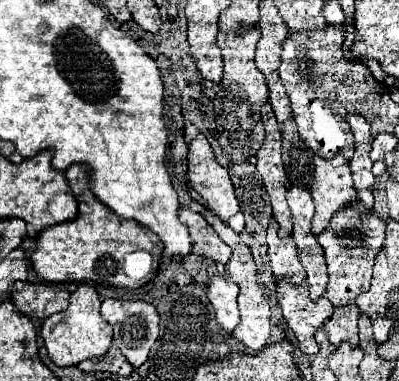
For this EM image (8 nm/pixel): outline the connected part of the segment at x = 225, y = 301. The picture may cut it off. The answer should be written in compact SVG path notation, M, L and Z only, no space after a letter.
M213 276L209 280L207 298L217 312L217 322L223 330L233 332L239 322L239 308L237 308L237 284L227 276Z

